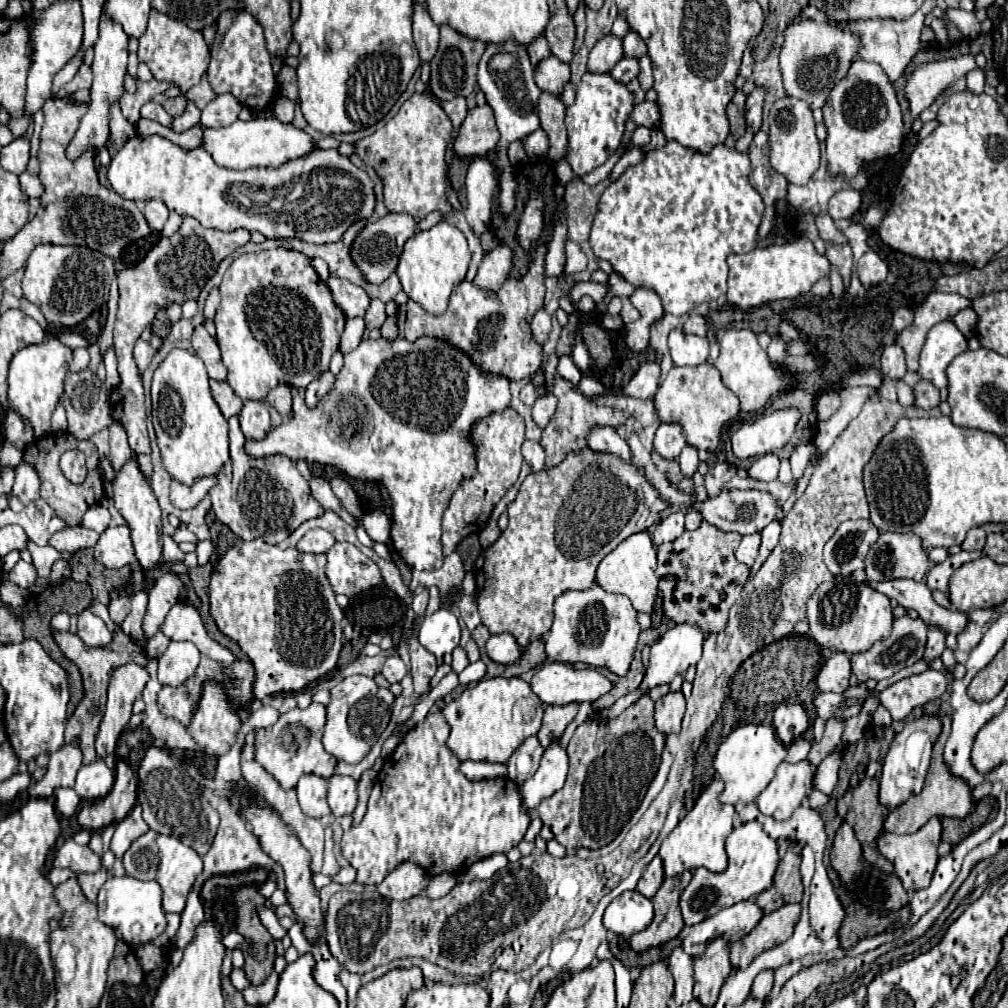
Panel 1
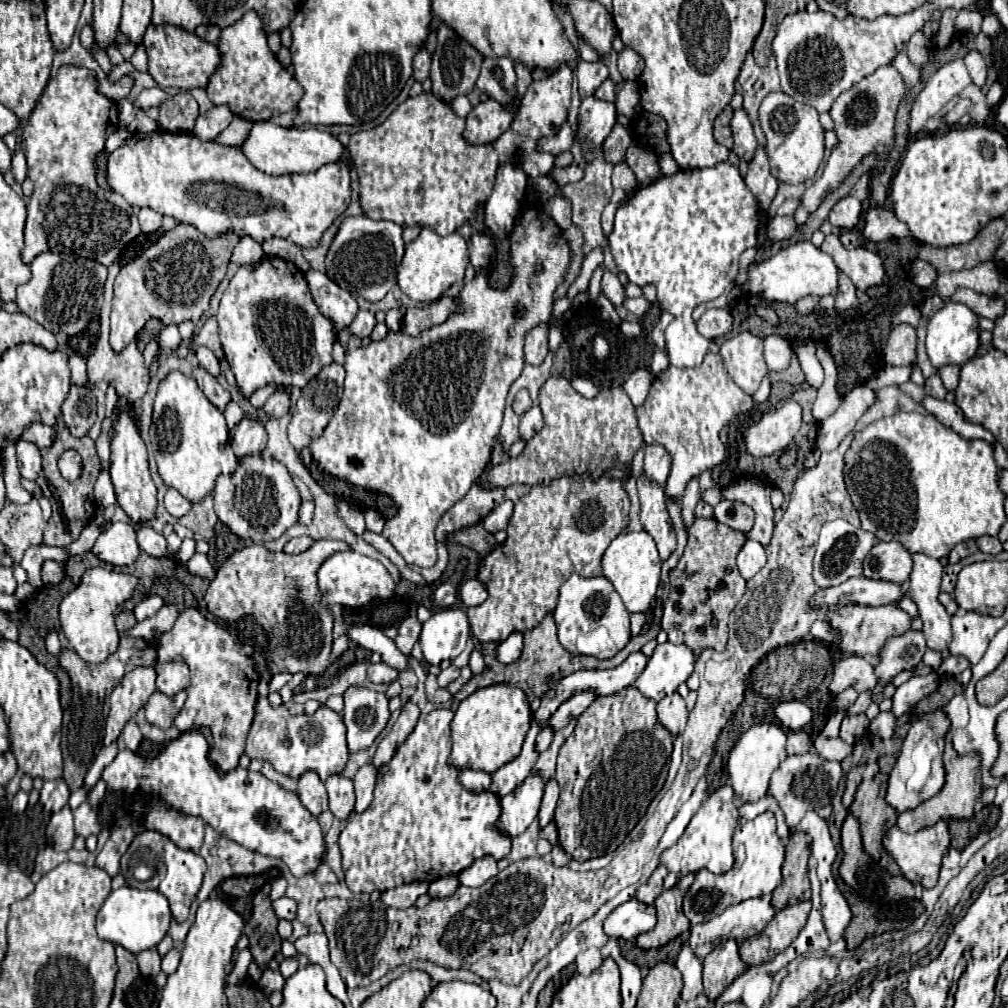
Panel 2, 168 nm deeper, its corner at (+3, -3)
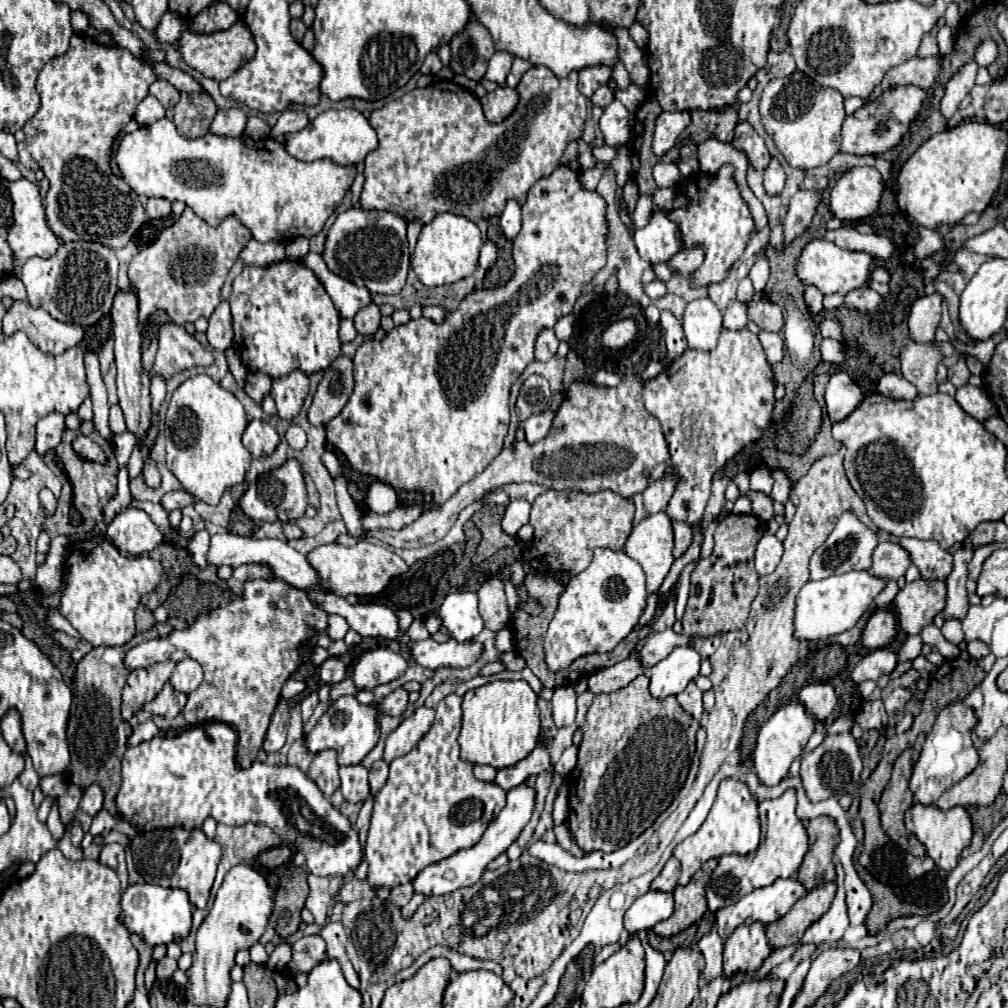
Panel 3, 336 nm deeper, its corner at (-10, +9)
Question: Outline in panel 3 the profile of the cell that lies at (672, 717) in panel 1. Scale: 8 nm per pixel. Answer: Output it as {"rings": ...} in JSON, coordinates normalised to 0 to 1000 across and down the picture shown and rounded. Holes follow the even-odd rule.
{"rings":[[[685,677],[685,679],[681,681],[681,685],[677,685],[671,692],[673,692],[673,698],[675,698],[685,710],[688,710],[690,714],[696,712],[696,706],[698,706],[698,702],[696,702],[696,687],[692,685],[692,681],[690,681],[688,677]]]}

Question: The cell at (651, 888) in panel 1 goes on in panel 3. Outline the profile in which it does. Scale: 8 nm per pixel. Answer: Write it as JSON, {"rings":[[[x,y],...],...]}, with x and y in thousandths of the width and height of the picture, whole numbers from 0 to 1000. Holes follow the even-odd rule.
{"rings":[[[667,849],[657,861],[657,865],[647,873],[647,883],[669,885],[669,881],[673,879],[673,871],[675,871],[675,855]]]}

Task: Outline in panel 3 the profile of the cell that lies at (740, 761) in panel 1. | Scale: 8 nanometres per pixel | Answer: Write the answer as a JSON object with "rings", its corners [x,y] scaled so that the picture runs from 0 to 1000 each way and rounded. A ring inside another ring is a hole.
{"rings":[[[784,696],[784,698],[776,700],[774,704],[770,704],[754,720],[752,734],[750,734],[750,742],[746,746],[746,752],[748,752],[750,770],[754,772],[754,776],[758,780],[770,780],[770,778],[774,778],[780,772],[786,756],[796,750],[798,740],[800,740],[802,732],[808,726],[808,718],[810,718],[810,714],[798,704],[798,700],[794,696]]]}

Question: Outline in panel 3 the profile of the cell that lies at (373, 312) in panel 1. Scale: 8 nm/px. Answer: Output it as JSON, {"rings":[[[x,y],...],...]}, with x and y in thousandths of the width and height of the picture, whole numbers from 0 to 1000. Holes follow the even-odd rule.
{"rings":[[[367,302],[363,306],[359,306],[353,313],[351,313],[351,323],[355,327],[355,331],[361,333],[371,333],[371,329],[377,325],[377,306],[373,302]]]}

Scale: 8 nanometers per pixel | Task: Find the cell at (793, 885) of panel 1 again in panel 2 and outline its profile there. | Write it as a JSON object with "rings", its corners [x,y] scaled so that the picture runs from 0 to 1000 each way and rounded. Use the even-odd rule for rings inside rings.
{"rings":[[[789,825],[781,835],[781,853],[777,859],[777,877],[769,881],[765,897],[777,903],[783,897],[805,891],[805,875],[801,867],[801,853],[805,847],[805,831],[799,825]]]}

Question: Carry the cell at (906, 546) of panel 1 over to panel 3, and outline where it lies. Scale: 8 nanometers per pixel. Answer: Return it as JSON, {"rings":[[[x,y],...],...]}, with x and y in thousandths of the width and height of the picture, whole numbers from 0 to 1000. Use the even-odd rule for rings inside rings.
{"rings":[[[877,536],[877,538],[871,538],[869,548],[865,550],[863,569],[881,573],[881,575],[891,575],[893,571],[899,569],[903,560],[905,560],[905,556],[903,556],[901,548],[891,538]]]}

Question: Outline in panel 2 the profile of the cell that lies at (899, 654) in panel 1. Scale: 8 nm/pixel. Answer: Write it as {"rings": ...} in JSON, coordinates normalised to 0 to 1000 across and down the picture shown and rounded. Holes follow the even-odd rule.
{"rings":[[[902,625],[896,631],[884,633],[874,647],[874,657],[868,661],[872,679],[882,677],[894,665],[910,661],[916,653],[918,645],[920,645],[920,641],[918,641],[916,627]]]}

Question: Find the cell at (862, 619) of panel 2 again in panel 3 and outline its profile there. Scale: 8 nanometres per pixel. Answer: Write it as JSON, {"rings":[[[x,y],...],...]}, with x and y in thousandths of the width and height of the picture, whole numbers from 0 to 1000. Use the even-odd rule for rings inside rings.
{"rings":[[[909,575],[899,579],[885,595],[885,605],[891,615],[891,623],[905,631],[911,629],[919,619],[925,619],[927,611],[938,601],[938,579]]]}

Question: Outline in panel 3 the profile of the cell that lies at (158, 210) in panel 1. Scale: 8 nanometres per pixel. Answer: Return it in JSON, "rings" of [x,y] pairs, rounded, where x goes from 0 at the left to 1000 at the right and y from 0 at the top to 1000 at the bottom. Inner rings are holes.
{"rings":[[[147,196],[147,202],[145,202],[147,216],[163,216],[169,210],[171,208],[169,208],[169,200],[167,198],[163,198],[163,196]]]}

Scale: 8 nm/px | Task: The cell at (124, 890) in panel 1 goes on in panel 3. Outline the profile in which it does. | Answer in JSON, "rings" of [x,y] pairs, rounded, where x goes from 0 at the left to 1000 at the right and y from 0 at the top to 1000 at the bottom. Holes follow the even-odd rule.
{"rings":[[[129,877],[121,885],[119,899],[119,915],[127,921],[127,925],[141,929],[149,938],[179,935],[187,929],[190,919],[187,887],[179,881],[161,881],[155,877]]]}

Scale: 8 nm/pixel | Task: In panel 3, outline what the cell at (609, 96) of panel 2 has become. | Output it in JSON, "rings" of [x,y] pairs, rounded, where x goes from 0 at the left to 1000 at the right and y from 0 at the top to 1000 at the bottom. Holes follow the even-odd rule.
{"rings":[[[599,83],[599,85],[595,85],[595,87],[589,91],[589,95],[587,95],[585,99],[587,99],[587,103],[591,103],[591,105],[595,105],[595,107],[601,107],[601,105],[609,99],[609,87],[605,87],[603,83]]]}

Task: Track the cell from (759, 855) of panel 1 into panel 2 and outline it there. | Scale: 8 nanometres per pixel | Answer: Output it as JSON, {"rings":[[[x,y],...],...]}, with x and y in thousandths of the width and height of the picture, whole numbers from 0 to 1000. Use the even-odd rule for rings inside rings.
{"rings":[[[757,806],[747,813],[733,815],[727,829],[727,845],[729,859],[719,867],[707,867],[703,863],[693,863],[688,879],[684,881],[678,893],[678,905],[686,913],[686,917],[701,915],[719,905],[719,901],[733,897],[743,891],[753,891],[765,887],[777,873],[775,861],[779,855],[779,839],[769,825],[769,808]]]}

